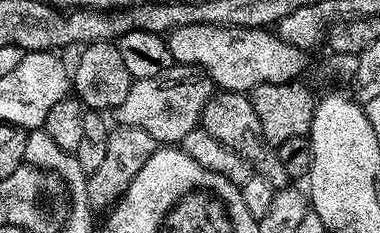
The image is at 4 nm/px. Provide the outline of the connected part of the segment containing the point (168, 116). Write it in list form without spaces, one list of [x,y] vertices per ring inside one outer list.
[[[173,63],[162,75],[154,79],[133,81],[126,99],[114,110],[120,125],[142,127],[158,143],[178,143],[200,125],[206,103],[214,95],[212,80],[194,65]]]

